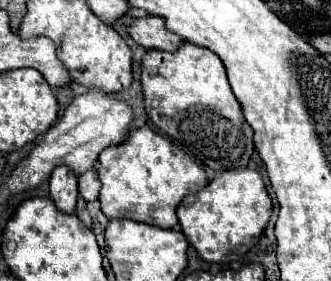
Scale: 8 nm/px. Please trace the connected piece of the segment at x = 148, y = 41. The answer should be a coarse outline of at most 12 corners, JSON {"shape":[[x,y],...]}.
{"shape":[[162,16],[138,18],[128,34],[146,50],[176,52],[184,42]]}

